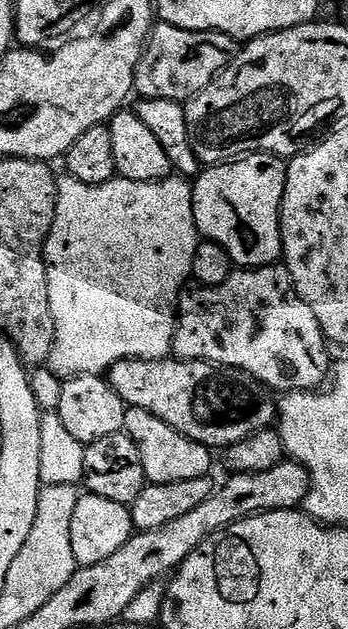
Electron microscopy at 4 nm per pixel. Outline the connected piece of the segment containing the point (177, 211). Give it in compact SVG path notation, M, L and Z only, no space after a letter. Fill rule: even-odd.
M67 176L56 184L56 215L54 224L44 241L44 263L48 269L48 291L50 292L50 316L54 320L56 343L50 352L47 368L61 380L77 378L83 374L107 375L108 369L127 358L158 360L172 354L172 341L176 331L176 315L180 296L185 293L190 282L192 261L196 251L198 231L192 207L192 182L180 176L169 176L161 182L135 182L122 177L114 177L106 184L91 186Z

